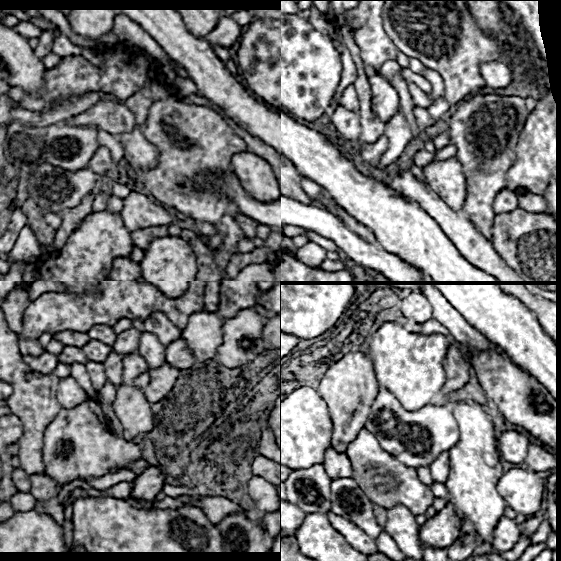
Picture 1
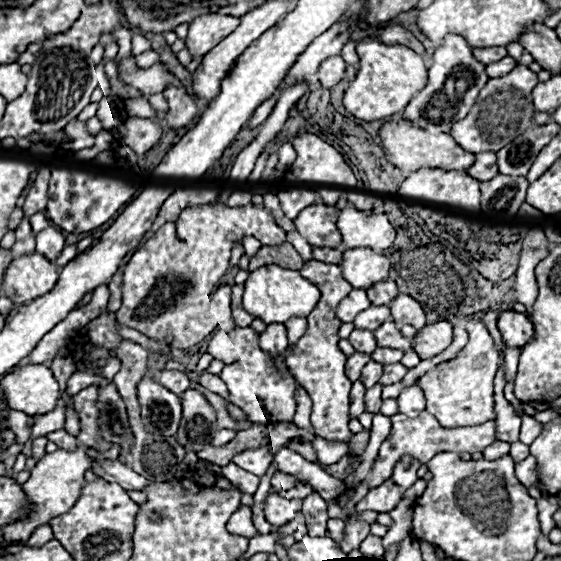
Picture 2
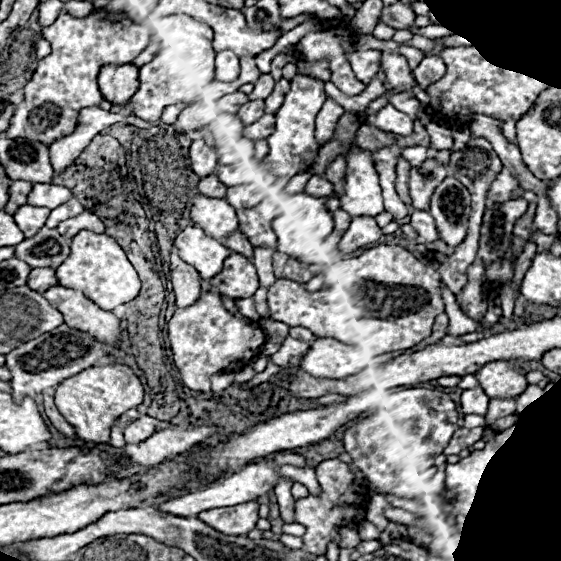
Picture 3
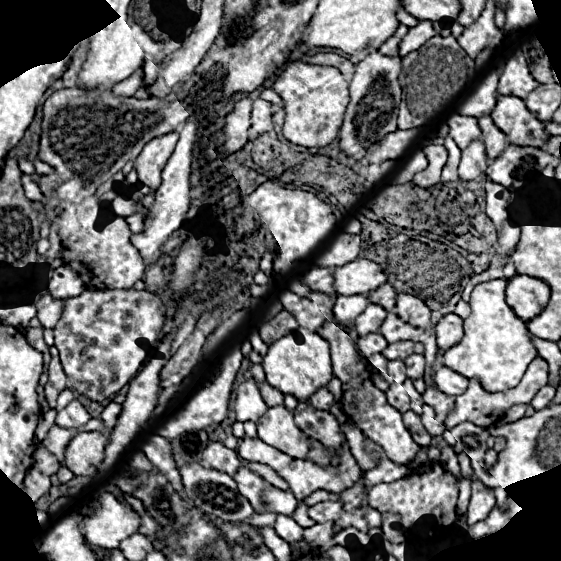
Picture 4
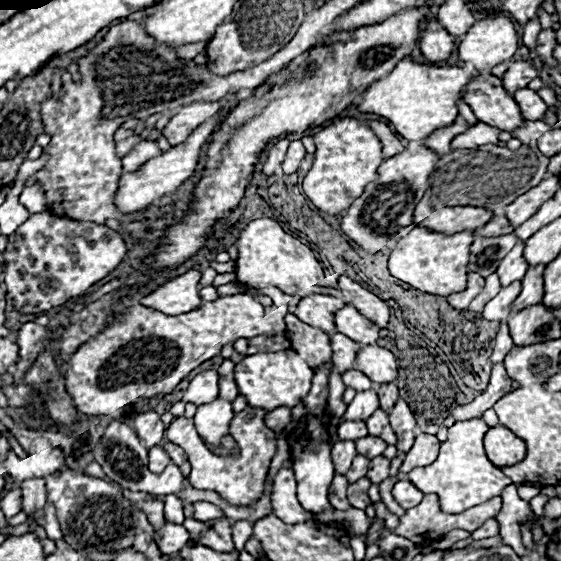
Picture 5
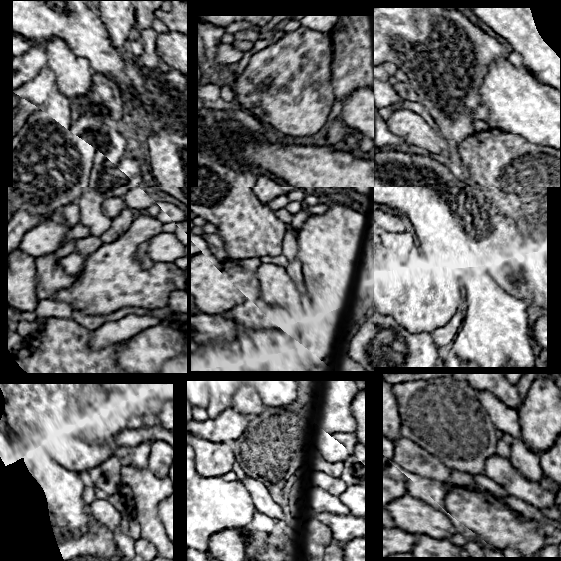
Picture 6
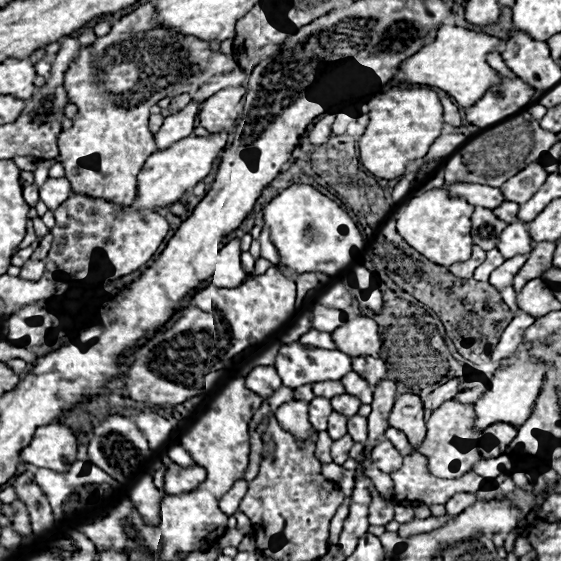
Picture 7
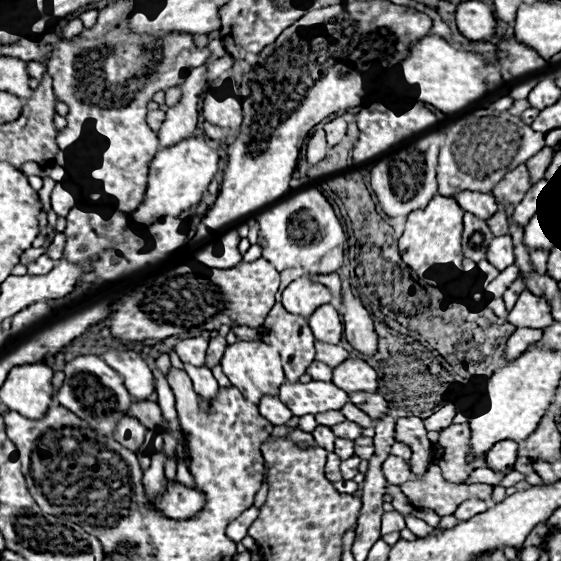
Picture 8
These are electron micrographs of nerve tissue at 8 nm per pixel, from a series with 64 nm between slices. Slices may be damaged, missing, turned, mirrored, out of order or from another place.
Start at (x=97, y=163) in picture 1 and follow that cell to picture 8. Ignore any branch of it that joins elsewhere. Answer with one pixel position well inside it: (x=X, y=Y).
(x=131, y=366)

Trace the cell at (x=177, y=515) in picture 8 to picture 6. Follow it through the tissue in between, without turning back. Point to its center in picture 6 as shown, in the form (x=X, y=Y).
(x=50, y=281)

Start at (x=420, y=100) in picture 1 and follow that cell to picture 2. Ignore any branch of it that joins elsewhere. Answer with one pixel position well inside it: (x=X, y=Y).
(x=124, y=36)

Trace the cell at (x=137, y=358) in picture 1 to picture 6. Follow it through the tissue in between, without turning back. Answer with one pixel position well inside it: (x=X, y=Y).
(x=219, y=390)

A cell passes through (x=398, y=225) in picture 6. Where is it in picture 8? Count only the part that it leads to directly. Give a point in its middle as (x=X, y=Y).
(x=317, y=148)

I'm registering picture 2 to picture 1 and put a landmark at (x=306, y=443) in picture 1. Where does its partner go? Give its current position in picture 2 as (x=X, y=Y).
(x=459, y=194)

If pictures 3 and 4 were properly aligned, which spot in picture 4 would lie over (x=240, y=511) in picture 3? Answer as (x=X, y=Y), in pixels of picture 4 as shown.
(x=156, y=166)

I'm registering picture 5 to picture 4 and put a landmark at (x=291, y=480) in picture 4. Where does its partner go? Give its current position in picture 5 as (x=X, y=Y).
(x=199, y=471)

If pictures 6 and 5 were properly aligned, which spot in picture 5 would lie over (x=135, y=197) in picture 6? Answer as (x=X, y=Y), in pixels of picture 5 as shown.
(x=149, y=435)

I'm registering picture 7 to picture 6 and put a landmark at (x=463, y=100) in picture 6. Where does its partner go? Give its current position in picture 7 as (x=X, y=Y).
(x=201, y=50)

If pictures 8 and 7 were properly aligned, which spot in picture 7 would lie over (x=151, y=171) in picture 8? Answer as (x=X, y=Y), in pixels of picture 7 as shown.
(x=140, y=171)

